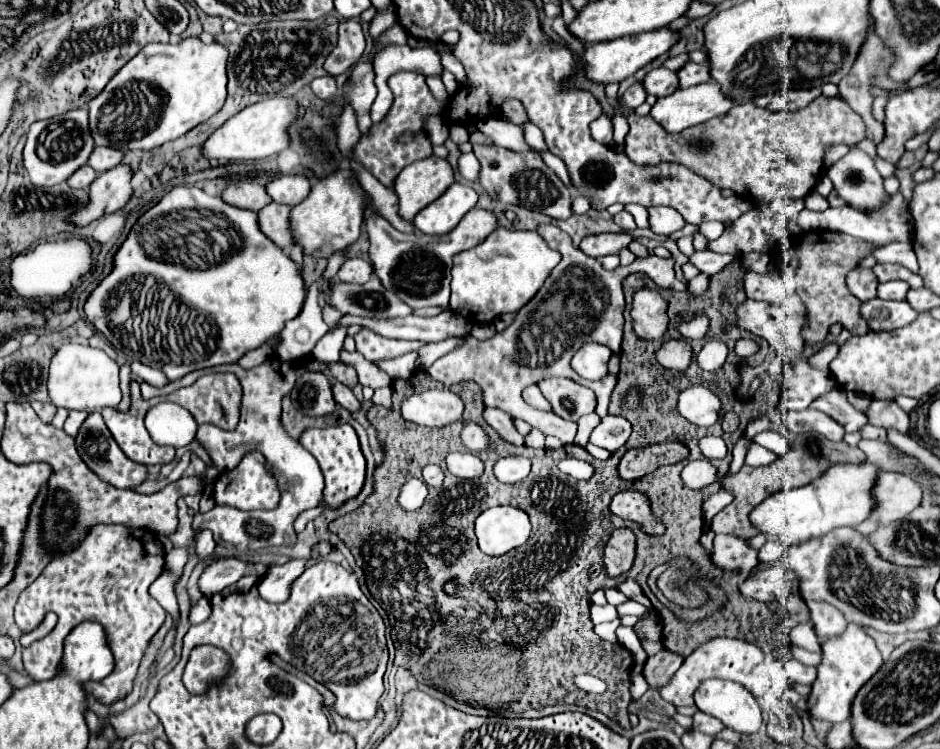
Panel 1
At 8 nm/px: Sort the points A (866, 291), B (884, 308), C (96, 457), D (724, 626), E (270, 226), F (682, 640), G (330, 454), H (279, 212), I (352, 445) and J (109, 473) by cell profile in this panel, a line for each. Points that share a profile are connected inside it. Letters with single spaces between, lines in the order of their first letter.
A
B
C J
D F
E H
G I

